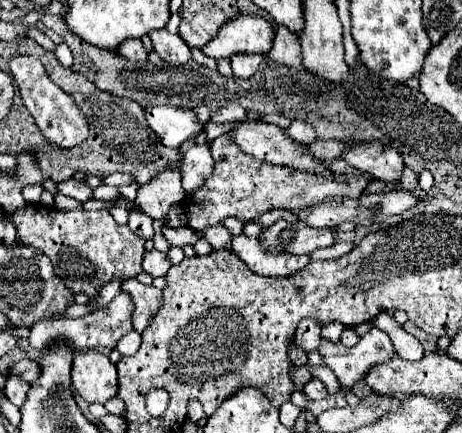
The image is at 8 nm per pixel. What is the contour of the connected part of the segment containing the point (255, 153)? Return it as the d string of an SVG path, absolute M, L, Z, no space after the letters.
M261 121L237 123L231 129L231 135L239 149L259 161L289 165L313 173L331 173L317 159L313 159L299 143L291 141L285 129L279 129L275 125L267 125Z

